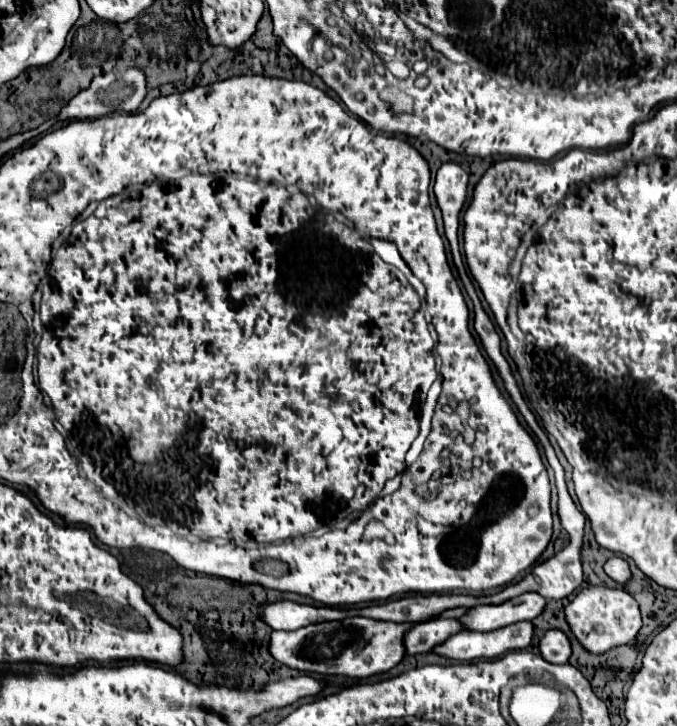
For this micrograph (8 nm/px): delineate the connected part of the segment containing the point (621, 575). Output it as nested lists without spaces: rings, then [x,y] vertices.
[[[610,557],[604,563],[604,573],[620,585],[624,585],[630,579],[630,567],[622,557]]]

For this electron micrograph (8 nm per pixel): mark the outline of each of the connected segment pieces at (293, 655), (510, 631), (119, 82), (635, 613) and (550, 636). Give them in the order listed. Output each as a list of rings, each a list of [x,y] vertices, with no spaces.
[[[352,617],[342,621],[326,621],[318,625],[308,625],[298,631],[272,631],[270,635],[270,655],[290,669],[318,675],[344,675],[366,679],[384,673],[398,665],[404,657],[402,635],[412,625],[398,623],[374,623],[374,619]]]
[[[522,621],[490,633],[458,631],[450,635],[450,639],[446,639],[442,645],[434,647],[432,653],[446,659],[468,663],[478,659],[496,659],[506,655],[506,651],[526,649],[530,641],[532,641],[532,623]]]
[[[130,67],[126,71],[110,71],[104,75],[98,75],[92,79],[88,89],[82,89],[78,95],[74,95],[66,107],[58,113],[58,119],[94,119],[94,117],[104,117],[110,113],[118,111],[136,111],[138,105],[146,97],[146,81],[142,75],[142,69]]]
[[[586,587],[566,605],[564,613],[566,613],[566,621],[568,621],[574,637],[580,641],[580,645],[586,651],[590,651],[594,655],[604,655],[618,645],[630,643],[642,627],[638,603],[624,589]]]
[[[558,629],[546,631],[546,635],[540,639],[538,649],[540,649],[542,659],[546,659],[548,663],[554,663],[554,665],[564,665],[572,653],[568,637]]]

